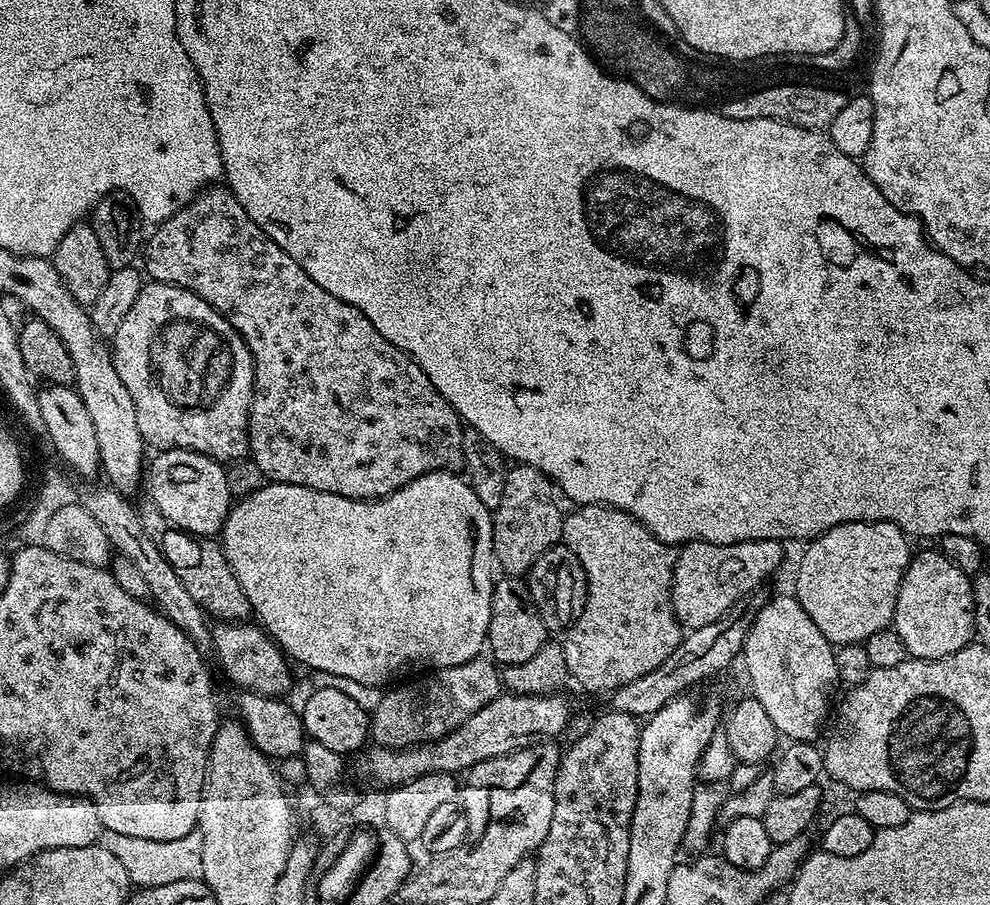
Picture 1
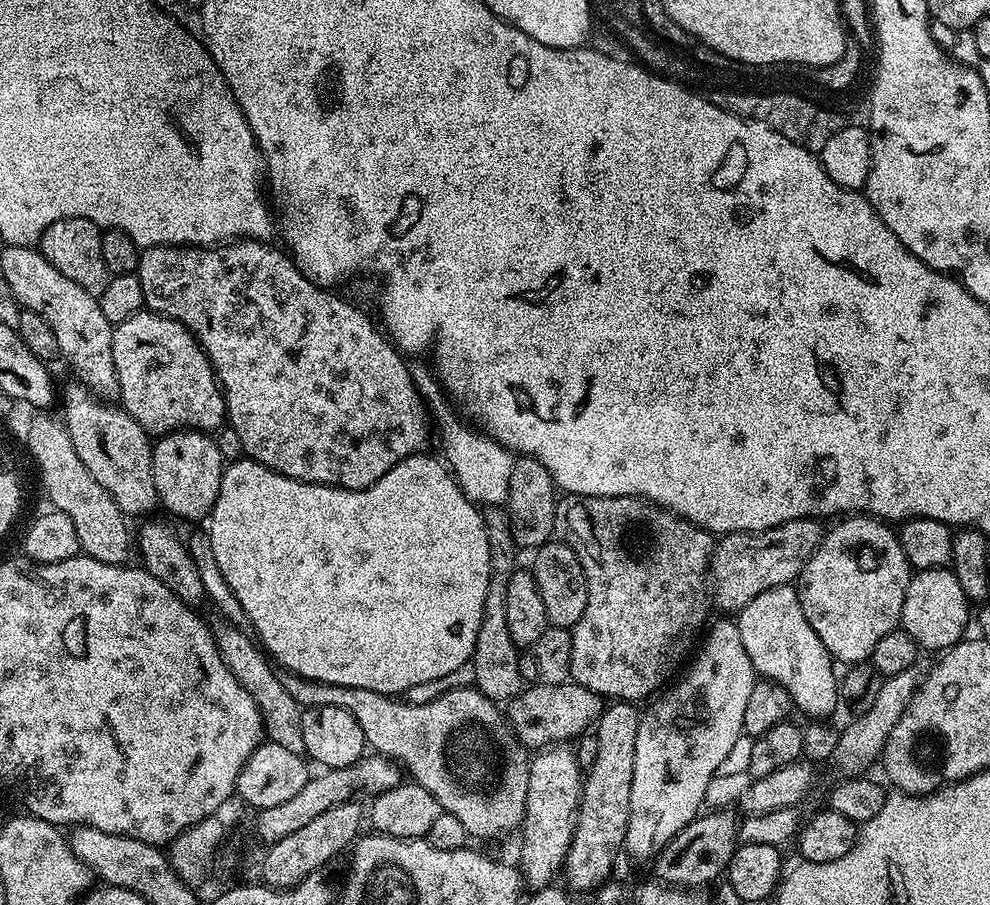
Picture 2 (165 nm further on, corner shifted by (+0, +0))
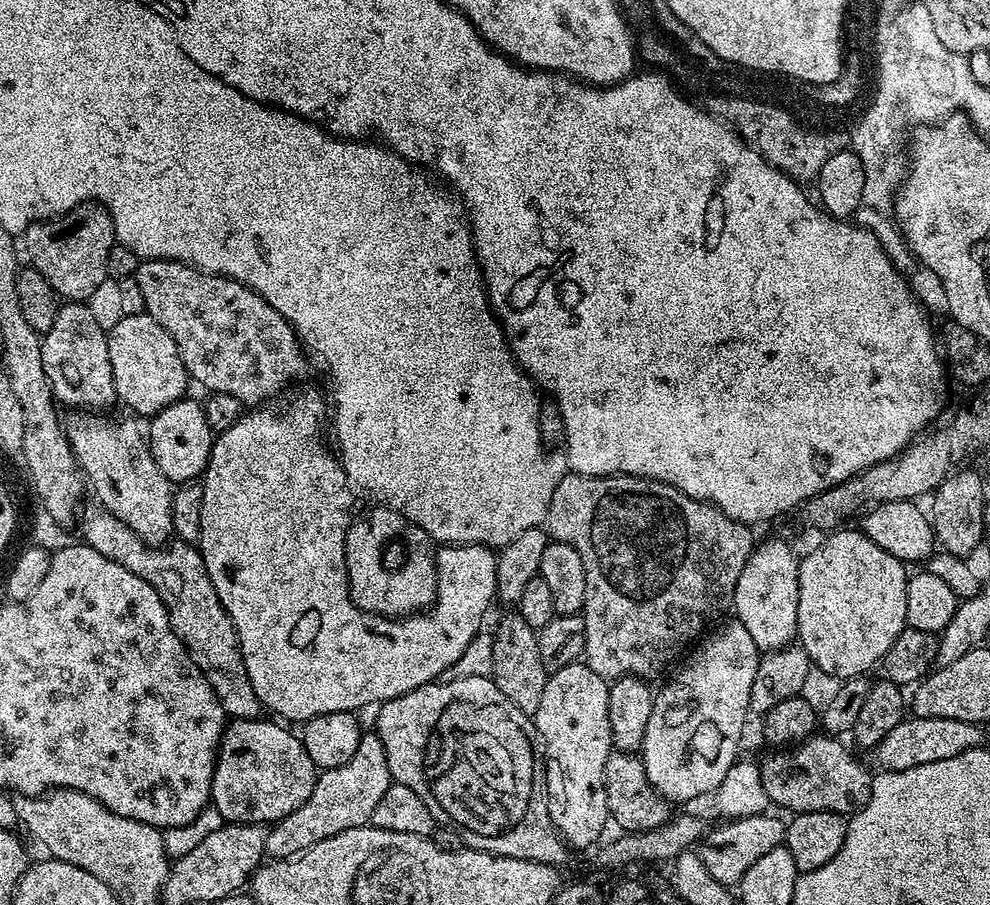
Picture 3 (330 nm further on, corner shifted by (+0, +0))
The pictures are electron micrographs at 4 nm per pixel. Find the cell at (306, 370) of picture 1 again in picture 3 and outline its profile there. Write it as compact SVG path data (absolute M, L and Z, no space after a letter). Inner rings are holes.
M179 260L140 262L134 278L142 289L145 313L152 316L154 322L170 334L170 338L174 338L189 377L208 388L209 393L234 394L234 398L241 400L245 406L260 406L279 397L303 374L306 353L296 332L290 322L282 318L282 314L278 314L278 310L267 304L254 289L226 276L193 270Z

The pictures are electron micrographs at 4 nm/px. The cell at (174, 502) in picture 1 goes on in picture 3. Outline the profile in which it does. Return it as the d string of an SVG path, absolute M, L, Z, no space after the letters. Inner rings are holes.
M199 399L175 400L158 415L151 417L147 424L146 439L148 447L152 449L154 462L158 462L158 470L162 470L162 474L166 474L166 478L172 481L173 485L187 484L203 477L204 468L208 465L212 453L214 434L206 422L204 406Z

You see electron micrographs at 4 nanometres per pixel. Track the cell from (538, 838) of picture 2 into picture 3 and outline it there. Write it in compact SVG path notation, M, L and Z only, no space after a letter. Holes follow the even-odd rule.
M577 662L570 666L562 666L549 675L546 690L542 690L542 702L538 702L538 710L534 717L538 744L542 749L542 768L546 773L548 813L561 840L572 850L591 849L603 837L600 835L603 834L608 820L610 824L610 805L604 781L606 762L614 752L610 734L609 687L609 681L594 674L594 670L590 670L586 663Z

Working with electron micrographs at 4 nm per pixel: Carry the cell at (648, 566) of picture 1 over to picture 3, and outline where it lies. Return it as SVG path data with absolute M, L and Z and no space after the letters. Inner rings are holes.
M569 471L562 478L562 482L554 486L554 498L550 498L548 507L546 531L552 540L561 540L563 544L574 546L574 550L578 550L578 555L582 557L582 567L586 569L586 598L582 609L586 626L586 646L582 660L590 666L590 670L594 670L594 674L609 682L620 676L639 676L645 682L652 682L655 676L662 675L688 647L691 649L705 635L704 627L712 623L715 625L721 619L719 616L732 608L739 575L742 574L754 547L753 529L749 525L730 518L715 504L690 498L682 494L682 490L663 484L661 480L641 480L638 476L582 476L574 471Z

